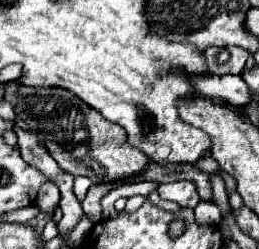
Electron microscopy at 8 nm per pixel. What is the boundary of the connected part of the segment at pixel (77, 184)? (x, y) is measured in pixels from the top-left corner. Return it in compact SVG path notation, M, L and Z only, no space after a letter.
M76 176L76 178L74 178L74 194L78 196L80 202L86 198L88 188L90 188L90 180L86 180L84 176Z

